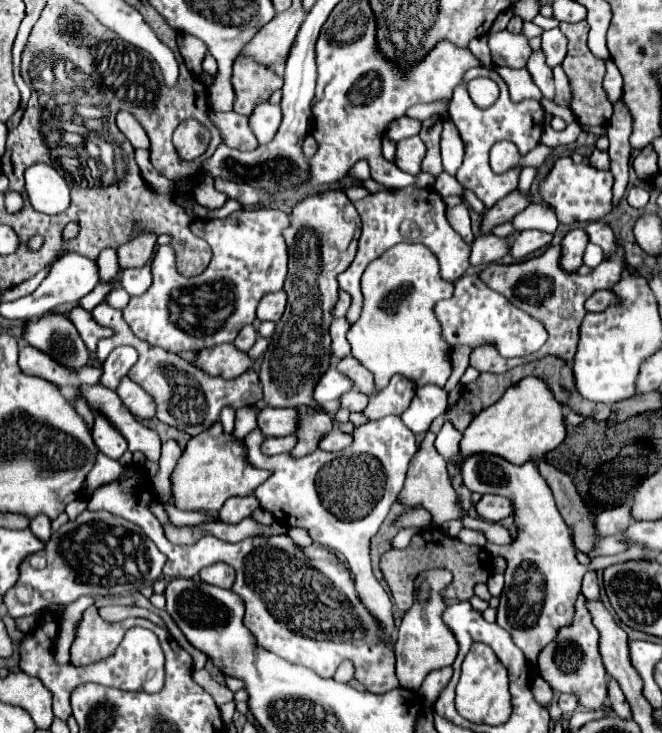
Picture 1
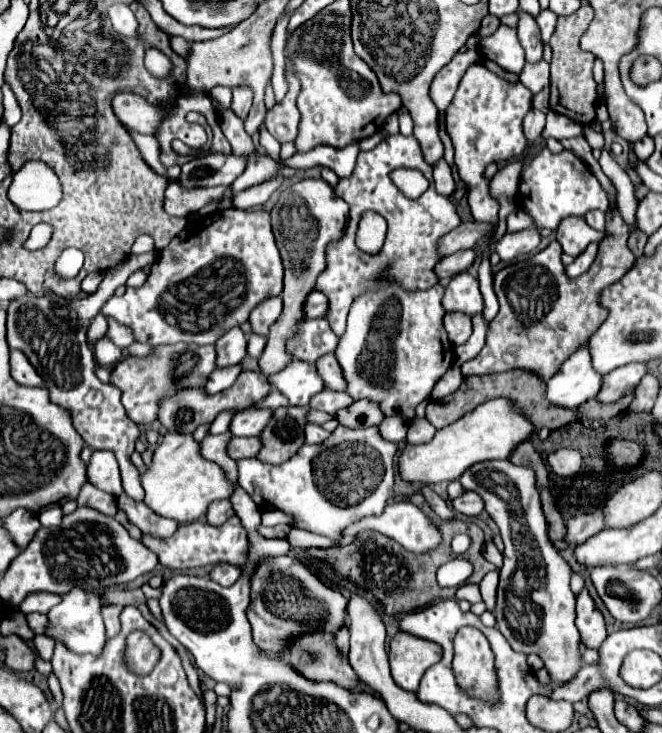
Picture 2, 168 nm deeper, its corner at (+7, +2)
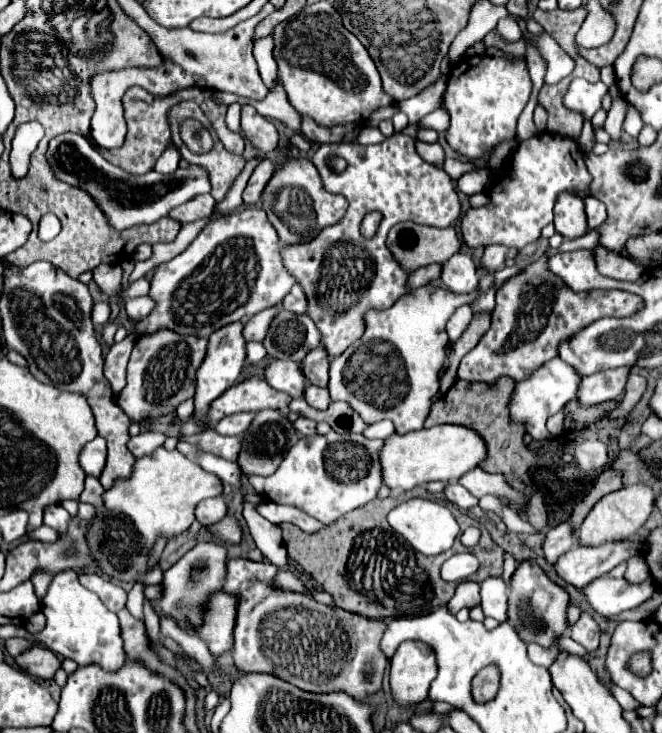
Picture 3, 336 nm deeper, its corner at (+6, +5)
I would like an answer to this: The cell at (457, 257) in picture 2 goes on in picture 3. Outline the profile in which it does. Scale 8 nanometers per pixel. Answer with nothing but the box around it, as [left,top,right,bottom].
[406,264,442,290]

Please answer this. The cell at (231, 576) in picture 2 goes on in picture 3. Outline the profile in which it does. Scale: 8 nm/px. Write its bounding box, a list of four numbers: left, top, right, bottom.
[224,558,390,700]

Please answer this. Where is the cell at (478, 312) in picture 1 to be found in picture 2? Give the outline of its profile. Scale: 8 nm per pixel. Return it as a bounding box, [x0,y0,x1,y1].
[443,271,483,317]

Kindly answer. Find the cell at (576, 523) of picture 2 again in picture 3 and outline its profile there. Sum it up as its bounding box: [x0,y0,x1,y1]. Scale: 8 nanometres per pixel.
[544,524,574,564]

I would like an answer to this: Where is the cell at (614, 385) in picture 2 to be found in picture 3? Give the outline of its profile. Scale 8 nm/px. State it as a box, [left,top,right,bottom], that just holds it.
[578,368,628,406]

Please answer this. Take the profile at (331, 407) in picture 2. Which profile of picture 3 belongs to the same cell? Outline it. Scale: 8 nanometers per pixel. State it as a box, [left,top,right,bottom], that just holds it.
[304,386,330,410]

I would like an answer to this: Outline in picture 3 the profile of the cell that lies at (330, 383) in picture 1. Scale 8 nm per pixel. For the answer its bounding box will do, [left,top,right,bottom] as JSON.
[264,360,306,398]

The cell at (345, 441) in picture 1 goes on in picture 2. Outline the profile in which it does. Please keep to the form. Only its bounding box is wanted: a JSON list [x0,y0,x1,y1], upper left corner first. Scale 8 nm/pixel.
[305,423,331,445]

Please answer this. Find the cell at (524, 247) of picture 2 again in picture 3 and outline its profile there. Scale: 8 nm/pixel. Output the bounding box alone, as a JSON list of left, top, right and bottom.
[482,244,518,274]

